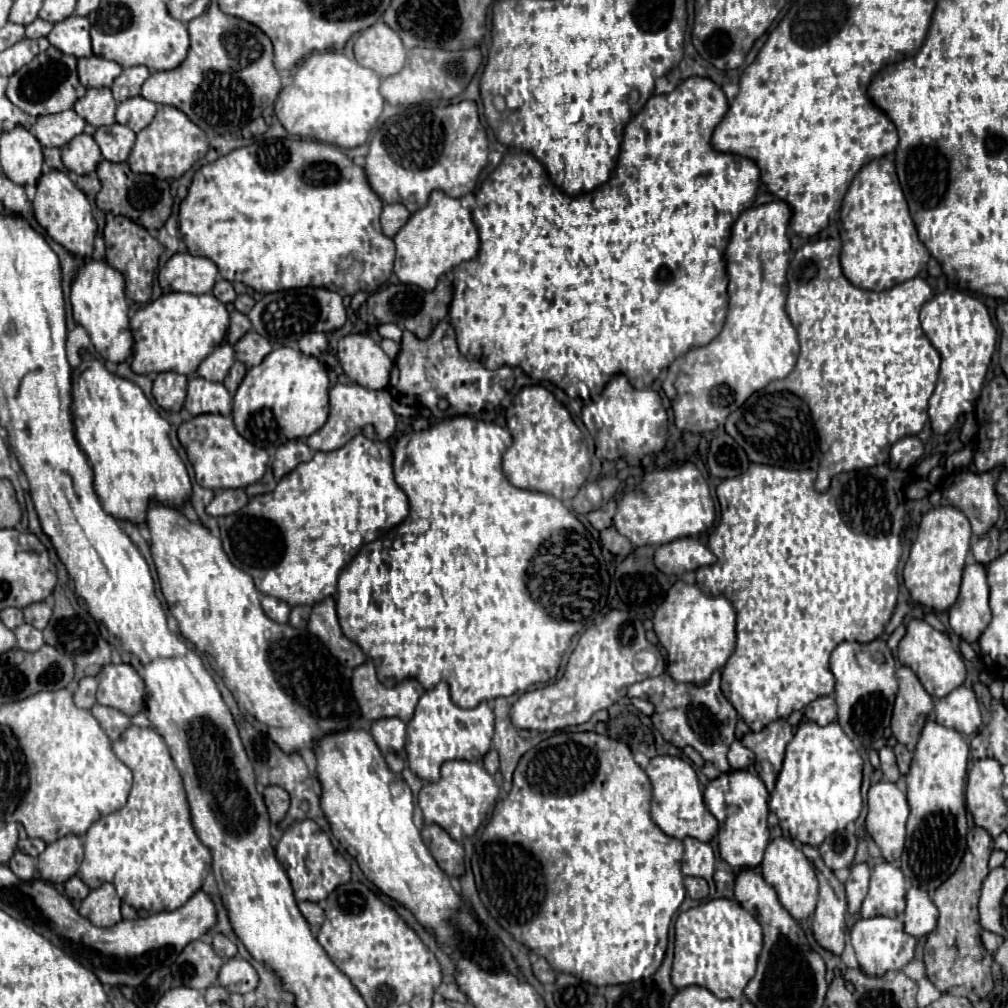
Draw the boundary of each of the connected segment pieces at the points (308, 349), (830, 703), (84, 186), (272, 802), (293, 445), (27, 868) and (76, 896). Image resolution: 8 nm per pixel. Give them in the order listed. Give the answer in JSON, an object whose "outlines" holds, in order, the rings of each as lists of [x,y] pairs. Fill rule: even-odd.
{"outlines":[[[[306,333],[300,341],[298,347],[304,355],[312,355],[312,357],[320,357],[326,349],[328,349],[328,339],[324,333]]],[[[824,695],[818,697],[816,701],[812,701],[806,711],[804,711],[806,719],[818,723],[818,725],[828,725],[832,721],[836,721],[836,701],[834,695]]],[[[90,173],[90,175],[84,175],[84,177],[78,177],[78,187],[84,193],[98,193],[100,191],[100,181],[98,181],[96,173]]],[[[270,785],[270,787],[264,789],[264,801],[266,801],[268,813],[270,813],[270,821],[272,823],[282,821],[288,807],[290,807],[290,795],[282,787]]],[[[294,439],[294,441],[288,441],[288,443],[280,445],[278,451],[276,451],[276,457],[272,461],[272,471],[274,471],[276,481],[280,481],[286,473],[296,469],[296,465],[300,465],[304,461],[310,461],[312,455],[314,453],[306,445],[304,439]]],[[[16,849],[16,853],[12,855],[12,859],[8,861],[8,867],[12,869],[12,873],[16,873],[16,877],[20,877],[22,881],[30,881],[34,877],[34,859],[26,853],[20,853]]],[[[78,877],[68,879],[64,887],[66,887],[66,895],[68,895],[72,901],[76,901],[76,903],[78,903],[78,901],[82,901],[82,899],[90,893],[90,889],[88,889],[88,887],[78,879]]]]}

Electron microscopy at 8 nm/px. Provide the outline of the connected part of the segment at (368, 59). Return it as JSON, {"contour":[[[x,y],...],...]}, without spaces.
{"contour":[[[378,21],[356,37],[354,57],[360,65],[376,71],[380,77],[390,77],[404,67],[406,49],[398,33]]]}

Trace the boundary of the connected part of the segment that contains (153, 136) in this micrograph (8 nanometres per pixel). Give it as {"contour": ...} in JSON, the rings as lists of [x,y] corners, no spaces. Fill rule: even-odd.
{"contour":[[[160,105],[154,121],[136,135],[136,143],[130,151],[128,165],[134,173],[150,173],[154,177],[180,179],[200,157],[206,155],[206,151],[206,133],[176,107]]]}

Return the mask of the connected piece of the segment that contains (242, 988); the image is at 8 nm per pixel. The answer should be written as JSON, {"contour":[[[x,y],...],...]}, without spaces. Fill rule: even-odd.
{"contour":[[[232,957],[228,959],[218,975],[218,983],[222,987],[226,987],[230,993],[248,993],[254,991],[258,985],[258,975],[254,971],[254,967],[240,959],[240,957]]]}

